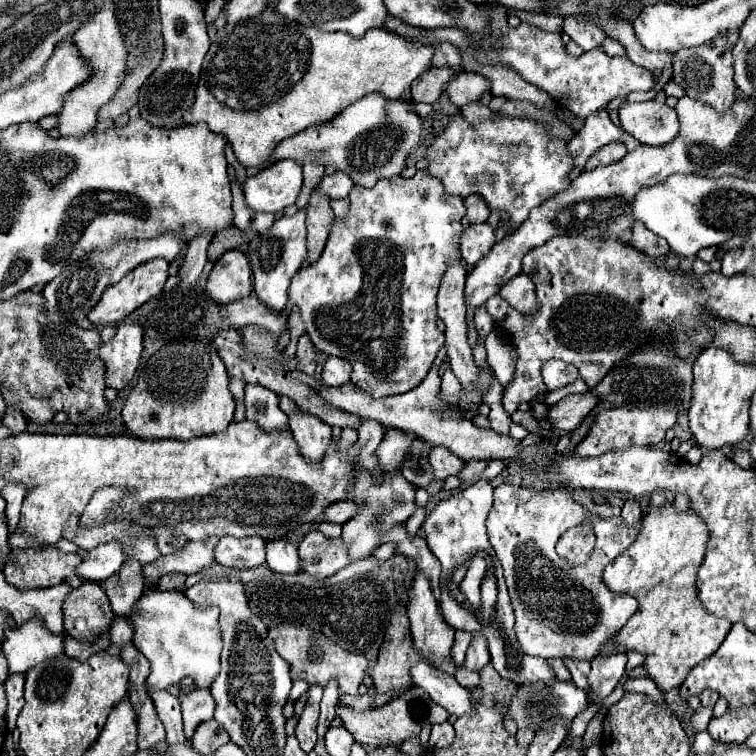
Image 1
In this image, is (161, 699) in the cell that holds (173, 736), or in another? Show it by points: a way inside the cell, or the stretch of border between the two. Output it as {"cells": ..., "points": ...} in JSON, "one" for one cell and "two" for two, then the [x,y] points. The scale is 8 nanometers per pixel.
{"cells":"one","points":[[167,718]]}

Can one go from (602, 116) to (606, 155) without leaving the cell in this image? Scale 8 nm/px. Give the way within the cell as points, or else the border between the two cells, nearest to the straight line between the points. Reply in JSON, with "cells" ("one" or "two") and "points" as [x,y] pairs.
{"cells":"two","points":[[583,169],[588,158],[594,152],[600,150],[602,146],[621,142],[626,146],[627,152]]}

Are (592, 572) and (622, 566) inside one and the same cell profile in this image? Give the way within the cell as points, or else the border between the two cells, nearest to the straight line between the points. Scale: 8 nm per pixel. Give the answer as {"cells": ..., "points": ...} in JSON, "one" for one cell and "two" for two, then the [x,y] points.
{"cells":"two","points":[[639,602],[635,596],[612,592],[606,586],[603,575],[606,566],[614,558],[621,556],[630,548],[640,535],[640,531]]}

